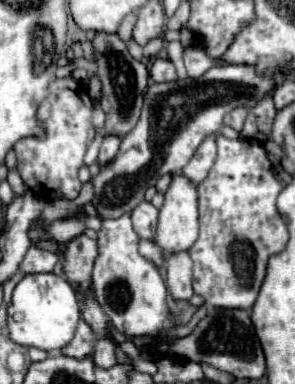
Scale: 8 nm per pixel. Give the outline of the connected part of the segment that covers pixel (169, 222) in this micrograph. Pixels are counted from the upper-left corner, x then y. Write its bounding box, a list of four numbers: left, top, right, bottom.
[155,173,197,255]

